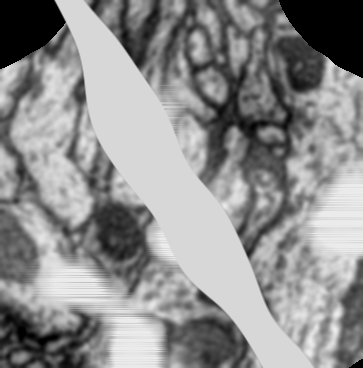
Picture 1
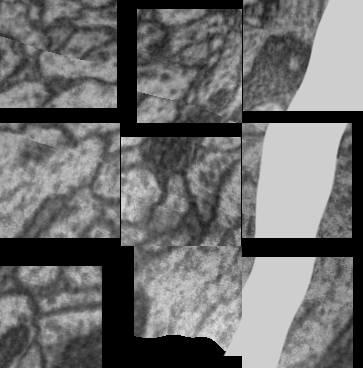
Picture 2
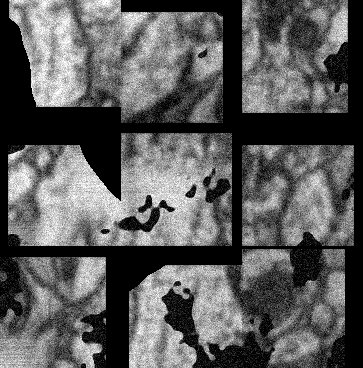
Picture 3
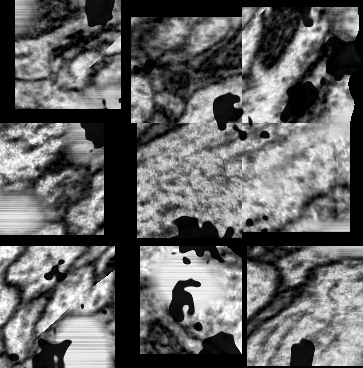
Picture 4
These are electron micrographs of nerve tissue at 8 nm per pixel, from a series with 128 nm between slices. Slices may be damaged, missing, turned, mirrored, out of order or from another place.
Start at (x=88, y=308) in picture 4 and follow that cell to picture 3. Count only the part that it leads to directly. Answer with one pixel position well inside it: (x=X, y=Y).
(x=254, y=284)

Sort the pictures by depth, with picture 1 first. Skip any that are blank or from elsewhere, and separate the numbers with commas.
1, 3, 2, 4

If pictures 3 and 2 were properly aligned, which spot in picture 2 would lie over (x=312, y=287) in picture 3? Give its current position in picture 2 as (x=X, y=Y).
(x=89, y=38)

